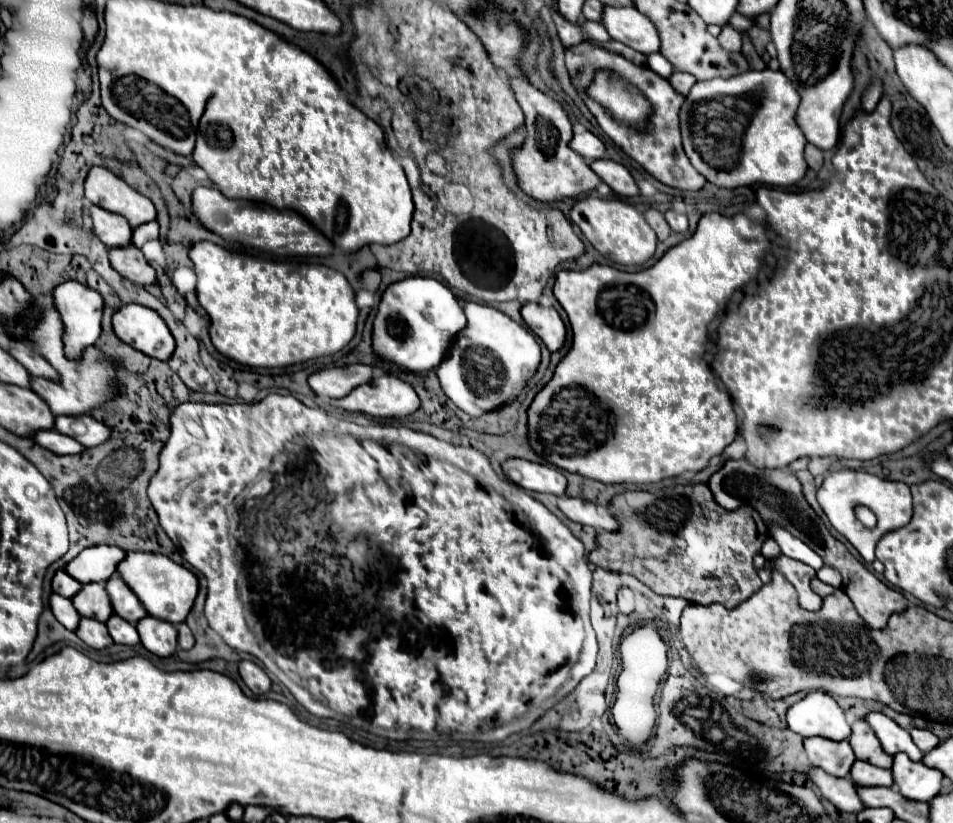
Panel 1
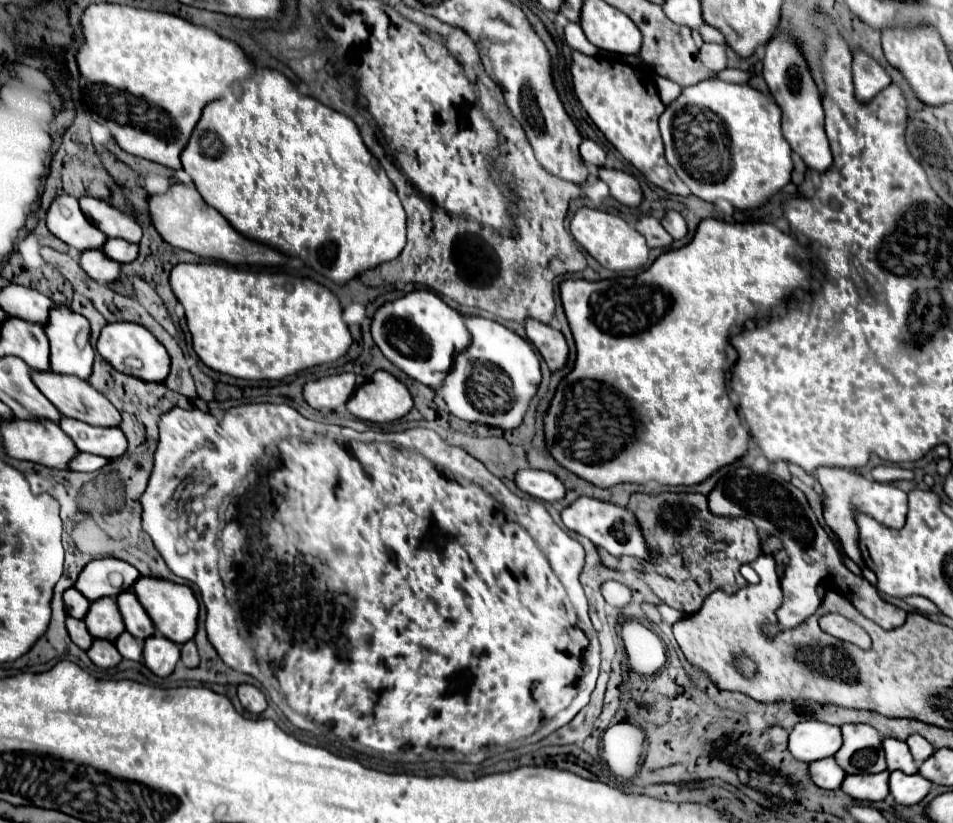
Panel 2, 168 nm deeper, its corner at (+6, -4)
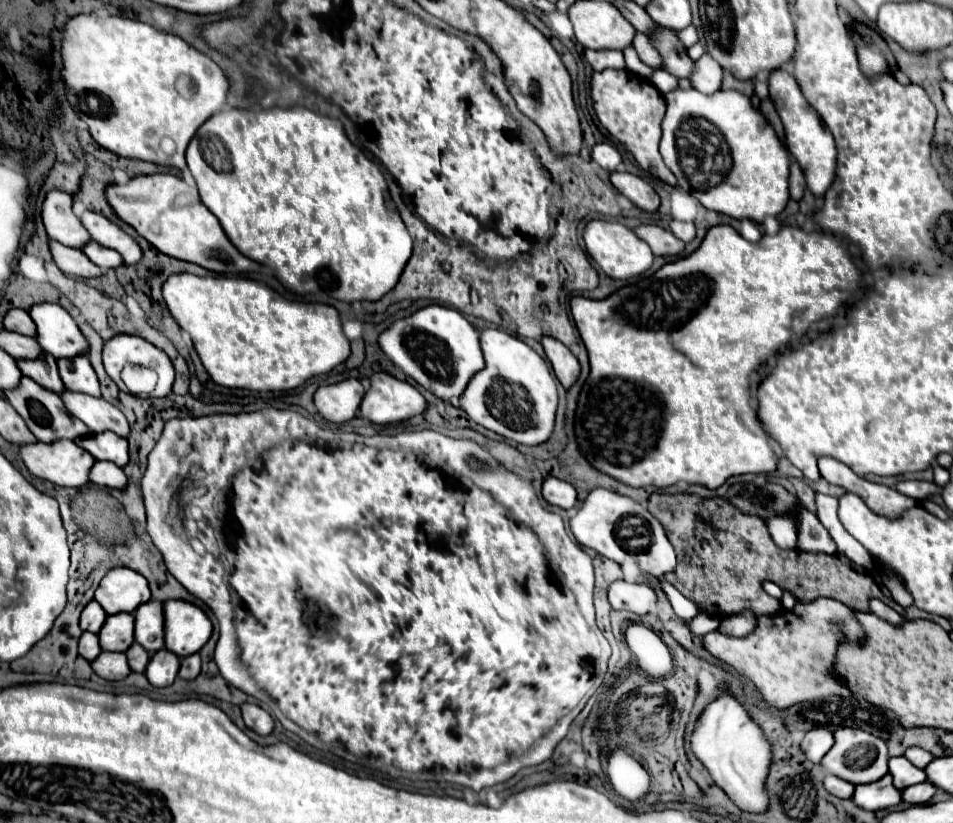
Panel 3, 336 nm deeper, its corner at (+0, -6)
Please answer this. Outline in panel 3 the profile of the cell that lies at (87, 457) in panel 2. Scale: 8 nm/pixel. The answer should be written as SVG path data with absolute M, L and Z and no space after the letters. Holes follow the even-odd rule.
M97 461L91 469L91 475L89 479L99 485L99 487L107 487L107 489L125 489L129 479L127 475L123 473L121 467L113 465L113 463L105 463L105 461Z

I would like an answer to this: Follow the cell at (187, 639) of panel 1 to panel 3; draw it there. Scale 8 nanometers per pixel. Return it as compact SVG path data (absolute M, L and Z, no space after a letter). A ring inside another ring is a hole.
M197 653L181 659L181 669L179 669L181 679L187 679L187 681L195 679L199 675L199 671L201 671L201 659Z

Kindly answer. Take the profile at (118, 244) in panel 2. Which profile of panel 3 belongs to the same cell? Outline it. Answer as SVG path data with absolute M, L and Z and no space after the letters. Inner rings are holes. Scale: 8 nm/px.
M89 241L81 247L81 251L89 257L89 261L93 261L97 267L101 267L103 271L107 269L115 269L121 265L121 257L117 257L117 253L113 253L113 249L105 249L101 245L97 245L95 241Z

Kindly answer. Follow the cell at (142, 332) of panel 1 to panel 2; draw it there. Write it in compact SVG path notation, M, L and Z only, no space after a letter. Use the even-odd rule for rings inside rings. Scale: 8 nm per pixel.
M107 323L101 331L101 337L97 341L97 351L119 371L123 373L133 373L135 377L139 379L145 379L145 381L163 381L169 373L169 353L167 349L155 339L155 335L151 331L147 331L147 327L139 325L139 323ZM127 357L135 357L135 359L141 359L143 361L143 367L141 369L129 369L125 365L125 359Z

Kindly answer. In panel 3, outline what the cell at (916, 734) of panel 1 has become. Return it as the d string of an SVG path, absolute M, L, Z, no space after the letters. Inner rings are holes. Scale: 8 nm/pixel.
M917 747L907 749L907 751L905 751L905 757L907 757L915 767L919 767L919 769L925 769L925 767L933 761L933 755L931 755L929 751L925 751L925 749L917 749Z

